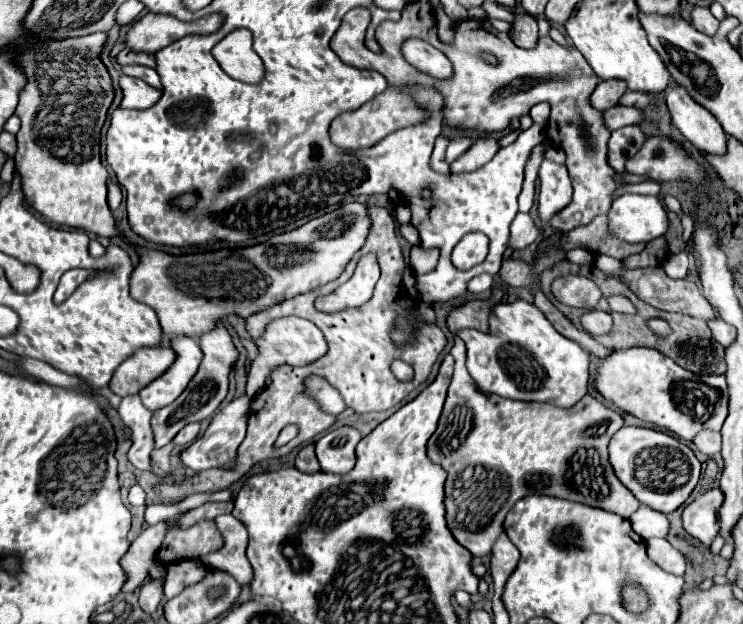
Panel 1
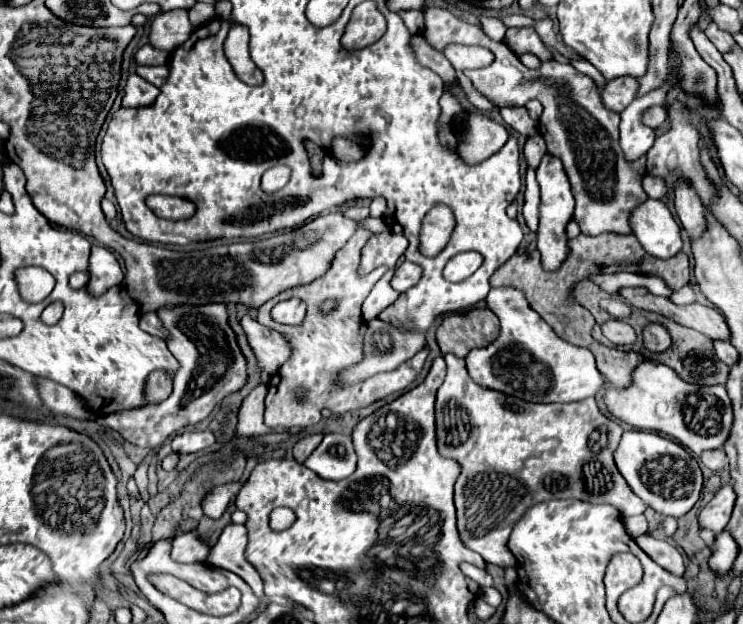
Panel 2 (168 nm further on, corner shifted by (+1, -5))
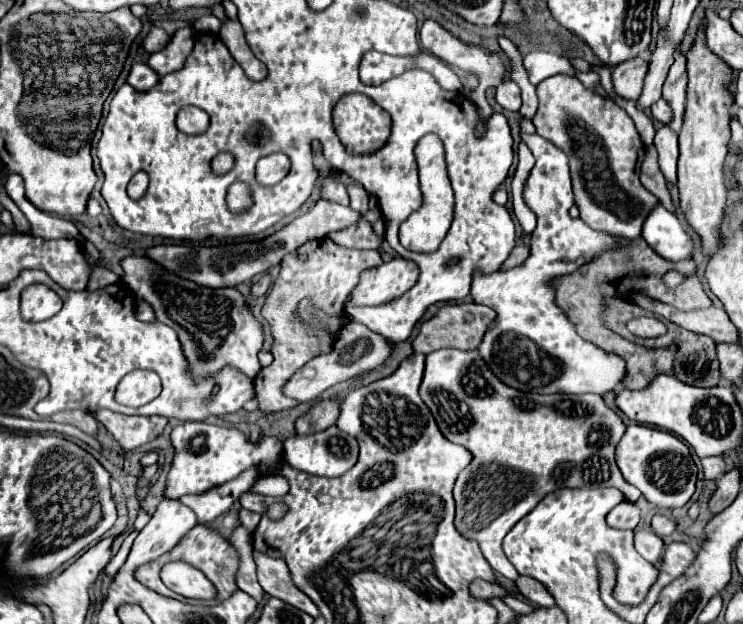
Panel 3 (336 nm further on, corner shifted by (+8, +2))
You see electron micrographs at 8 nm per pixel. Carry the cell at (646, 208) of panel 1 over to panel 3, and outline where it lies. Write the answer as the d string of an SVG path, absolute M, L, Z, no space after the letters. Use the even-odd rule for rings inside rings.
M657 206L643 224L643 238L645 242L665 260L681 262L691 258L693 252L693 240L681 226L679 218L665 210L663 206Z

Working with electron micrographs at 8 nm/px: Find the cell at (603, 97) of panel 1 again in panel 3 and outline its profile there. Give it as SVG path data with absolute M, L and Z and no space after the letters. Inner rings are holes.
M641 56L625 60L613 68L613 84L615 92L625 100L635 100L641 96L643 80L647 74L649 62Z

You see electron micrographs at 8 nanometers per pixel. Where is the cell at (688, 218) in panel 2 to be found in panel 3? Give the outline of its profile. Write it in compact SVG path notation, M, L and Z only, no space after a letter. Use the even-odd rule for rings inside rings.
M661 126L655 134L655 148L659 152L659 166L669 182L675 182L675 170L677 170L677 132L669 126Z

